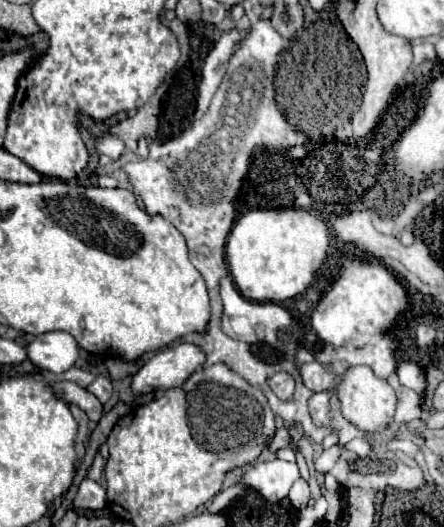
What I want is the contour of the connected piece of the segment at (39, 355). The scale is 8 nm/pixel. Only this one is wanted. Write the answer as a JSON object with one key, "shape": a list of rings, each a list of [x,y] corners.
{"shape":[[[52,331],[52,333],[38,335],[26,347],[26,351],[30,361],[40,369],[46,369],[52,373],[64,373],[76,363],[80,347],[70,333]]]}

